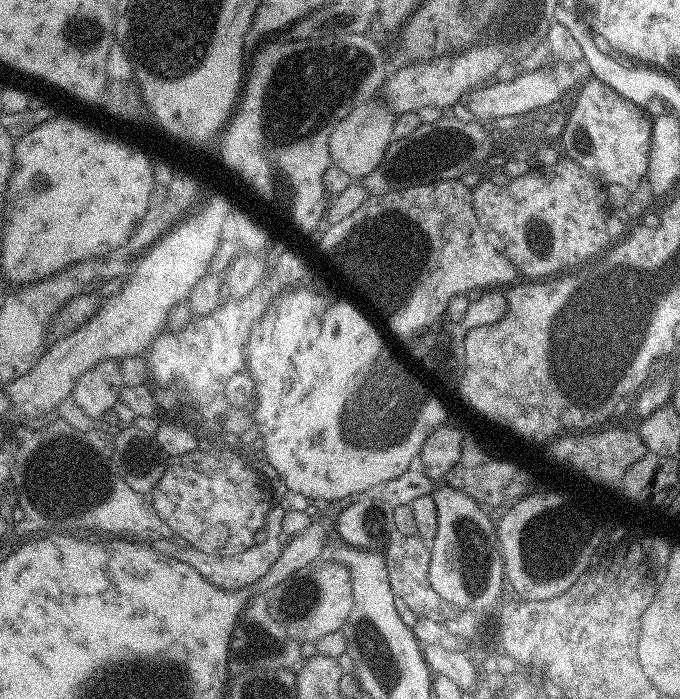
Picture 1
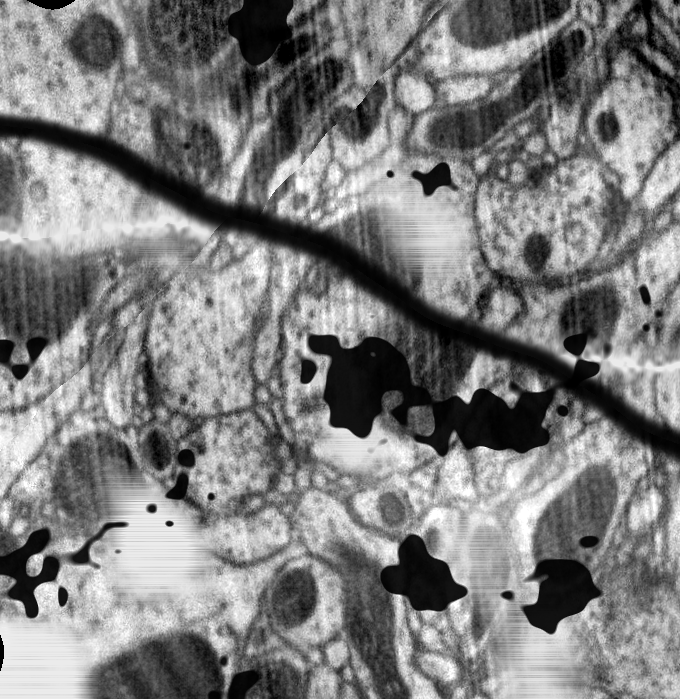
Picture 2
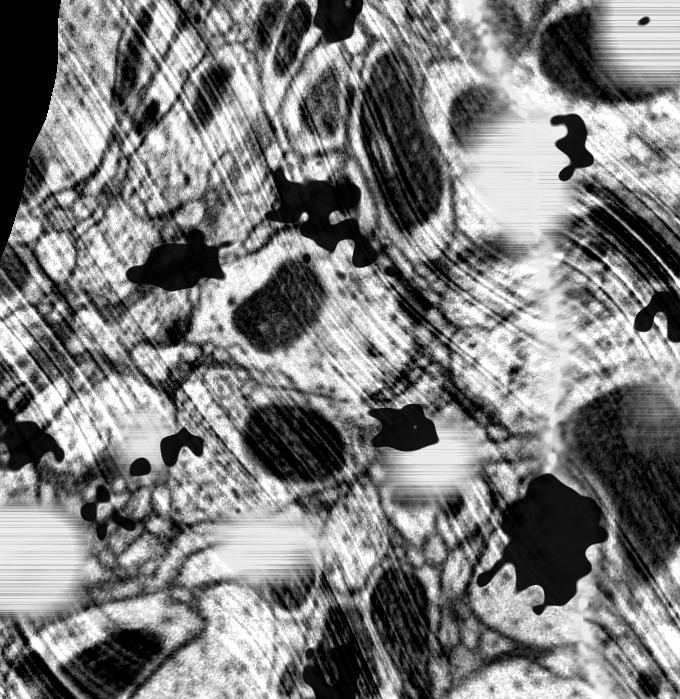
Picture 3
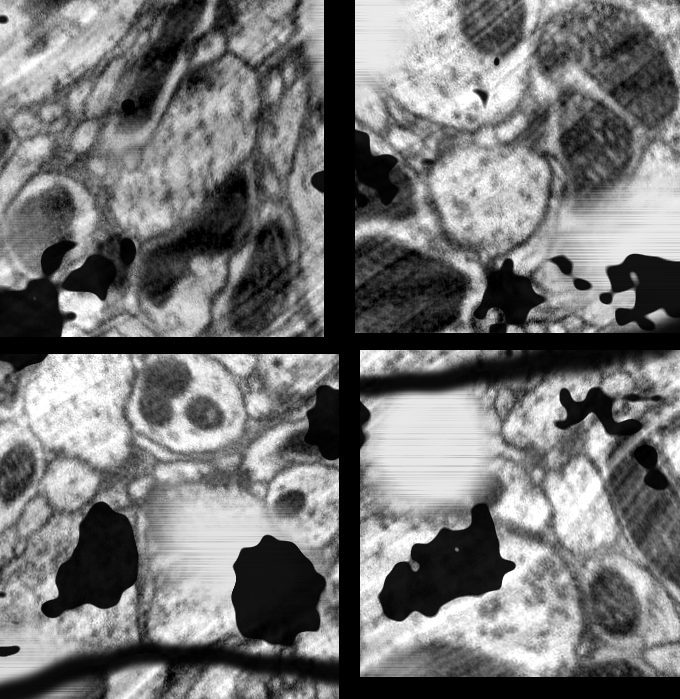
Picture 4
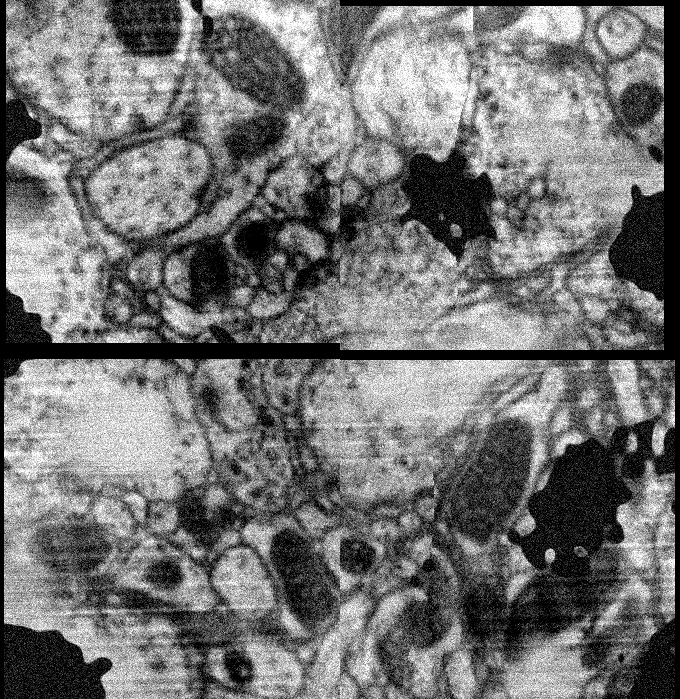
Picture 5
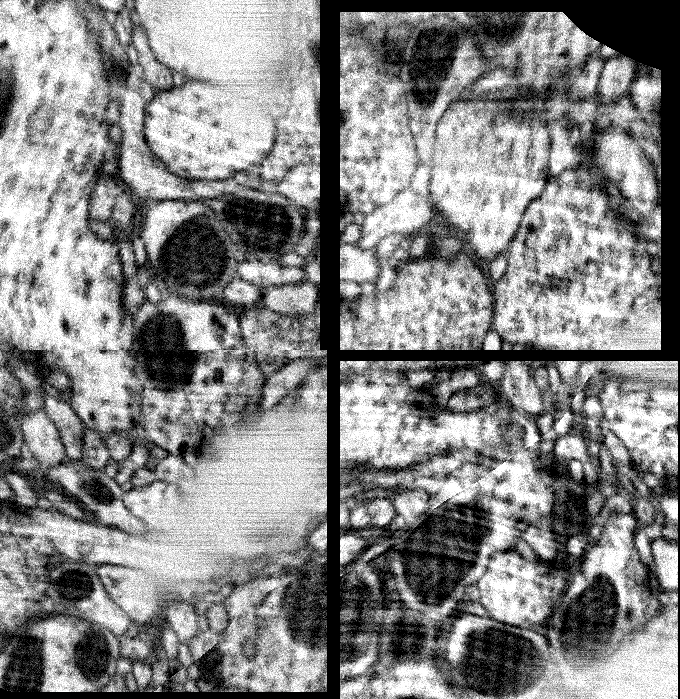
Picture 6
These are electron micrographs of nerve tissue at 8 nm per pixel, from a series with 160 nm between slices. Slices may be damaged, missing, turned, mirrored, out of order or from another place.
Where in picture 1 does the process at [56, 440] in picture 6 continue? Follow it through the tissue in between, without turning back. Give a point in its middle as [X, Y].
[97, 391]

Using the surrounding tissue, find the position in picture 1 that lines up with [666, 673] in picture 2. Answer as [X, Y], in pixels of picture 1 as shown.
[631, 688]

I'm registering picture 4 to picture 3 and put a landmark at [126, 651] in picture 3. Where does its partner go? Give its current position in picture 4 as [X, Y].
[145, 404]

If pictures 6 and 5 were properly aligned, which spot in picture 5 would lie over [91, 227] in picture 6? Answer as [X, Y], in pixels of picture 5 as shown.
[116, 322]

